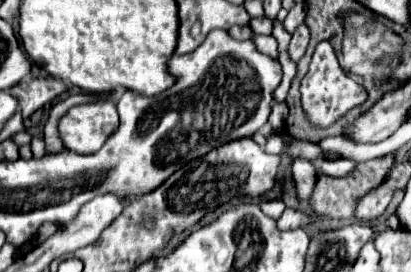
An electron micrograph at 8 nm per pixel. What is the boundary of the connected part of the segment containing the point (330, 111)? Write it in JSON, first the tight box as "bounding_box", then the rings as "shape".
{"bounding_box":[301,40,367,128],"shape":[[[325,40],[319,42],[313,52],[311,64],[309,64],[309,72],[305,74],[305,78],[301,82],[301,102],[303,102],[307,118],[313,122],[313,126],[317,126],[317,128],[331,126],[337,120],[337,116],[343,116],[343,112],[347,112],[349,108],[363,104],[365,98],[367,98],[365,88],[359,86],[355,80],[351,80],[339,66],[333,46]]]}

